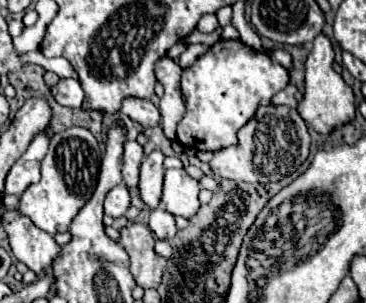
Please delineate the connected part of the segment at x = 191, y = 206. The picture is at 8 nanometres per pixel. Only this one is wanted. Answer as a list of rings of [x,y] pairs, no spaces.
[[[166,170],[164,176],[164,192],[162,192],[162,206],[174,214],[190,218],[198,212],[200,184],[186,174],[186,170]]]

